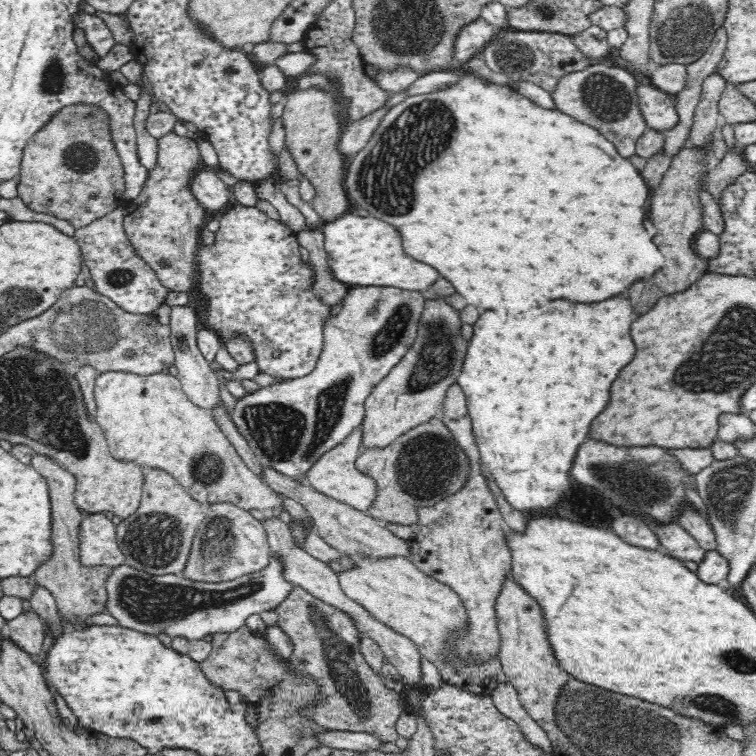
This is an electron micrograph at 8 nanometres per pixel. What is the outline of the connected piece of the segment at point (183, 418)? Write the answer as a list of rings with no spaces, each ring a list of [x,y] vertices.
[[[123,371],[104,372],[98,376],[94,392],[97,405],[95,422],[103,430],[110,454],[116,460],[135,462],[141,468],[163,470],[176,478],[192,498],[201,503],[209,503],[210,506],[232,503],[246,511],[260,510],[267,515],[273,510],[285,511],[282,497],[246,466],[232,443],[214,423],[211,412],[190,401],[177,376],[168,372],[146,376]]]

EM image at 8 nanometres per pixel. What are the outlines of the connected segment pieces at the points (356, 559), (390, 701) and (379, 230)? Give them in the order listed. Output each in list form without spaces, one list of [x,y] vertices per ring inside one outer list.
[[[354,553],[350,557],[351,565],[337,572],[344,594],[361,604],[377,620],[414,641],[419,653],[440,669],[443,681],[483,695],[489,695],[494,685],[508,681],[498,658],[492,658],[482,666],[471,666],[457,660],[451,664],[451,660],[443,654],[447,636],[466,626],[462,601],[449,586],[418,570],[408,557],[376,557],[362,553]]]
[[[299,586],[293,587],[284,602],[276,608],[278,627],[285,632],[293,644],[293,654],[289,658],[291,670],[301,676],[309,676],[317,683],[321,701],[315,705],[304,705],[297,708],[297,713],[306,720],[325,728],[326,731],[365,732],[375,736],[380,742],[395,742],[399,737],[395,729],[398,718],[407,710],[407,704],[400,692],[390,689],[383,680],[373,673],[370,665],[358,650],[361,636],[354,627],[352,619],[341,610],[314,598]]]
[[[354,214],[342,215],[319,225],[324,237],[324,250],[331,275],[350,287],[394,287],[414,292],[425,291],[434,282],[438,272],[426,264],[410,260],[402,252],[398,232],[376,218],[360,218]]]

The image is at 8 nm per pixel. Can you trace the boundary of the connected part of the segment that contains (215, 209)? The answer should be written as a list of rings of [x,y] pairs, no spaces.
[[[202,166],[191,176],[189,189],[209,213],[221,213],[233,202],[231,189],[216,175],[216,168]]]

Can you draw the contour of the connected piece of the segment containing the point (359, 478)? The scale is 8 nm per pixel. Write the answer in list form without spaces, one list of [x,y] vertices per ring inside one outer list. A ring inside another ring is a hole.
[[[361,427],[354,429],[354,432],[348,438],[345,438],[340,444],[318,458],[306,471],[306,484],[313,487],[314,491],[366,512],[374,497],[376,497],[377,487],[372,478],[358,472],[358,469],[355,468],[355,460],[362,452],[361,436]]]

